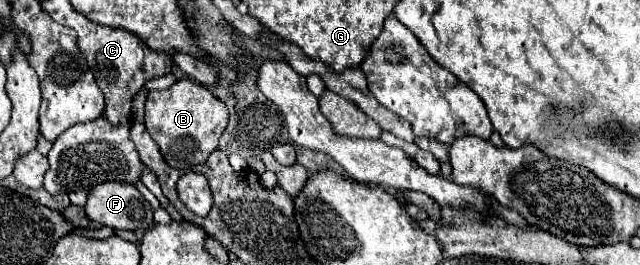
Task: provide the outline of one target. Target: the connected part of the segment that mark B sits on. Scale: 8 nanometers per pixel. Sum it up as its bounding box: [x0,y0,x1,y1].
[145,78,227,170]

